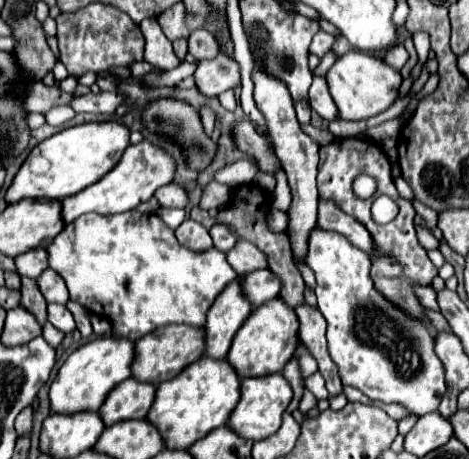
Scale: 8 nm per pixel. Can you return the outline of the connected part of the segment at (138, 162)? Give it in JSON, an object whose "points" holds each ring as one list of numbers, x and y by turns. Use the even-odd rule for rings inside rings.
{"points":[[140,141,138,145,130,145,124,151,122,159,114,167,114,171,104,175,98,183,90,185,88,189,66,197,62,201,62,205,64,205,62,215,64,215,66,223,70,223,70,221,78,219,82,213,90,213,90,211,98,213,98,215,114,215,114,213,132,211,140,203,148,201,158,187,172,183,174,173,176,173,176,161,162,147,158,147,150,141]]}

